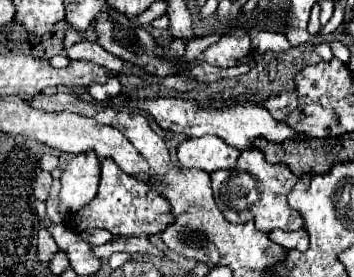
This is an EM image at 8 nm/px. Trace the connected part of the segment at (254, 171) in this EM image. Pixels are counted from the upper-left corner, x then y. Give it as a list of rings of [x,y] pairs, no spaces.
[[[247,149],[239,155],[235,169],[223,169],[211,173],[213,195],[219,211],[229,223],[247,223],[253,221],[255,227],[263,233],[271,233],[273,229],[295,231],[303,227],[303,217],[299,211],[291,209],[287,203],[287,195],[291,189],[303,181],[305,185],[311,183],[311,173],[295,175],[285,163],[271,165],[265,161],[259,149]]]

